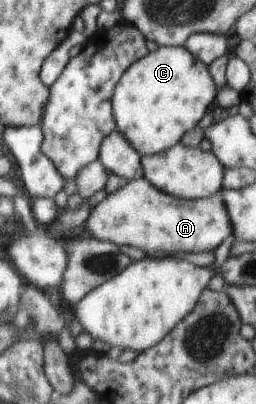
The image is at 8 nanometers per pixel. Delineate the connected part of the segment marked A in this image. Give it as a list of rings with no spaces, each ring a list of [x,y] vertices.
[[[146,178],[128,180],[117,191],[107,194],[78,228],[99,241],[116,246],[137,247],[146,253],[199,253],[213,251],[233,232],[226,202],[218,191],[198,200],[179,199],[155,189]]]

